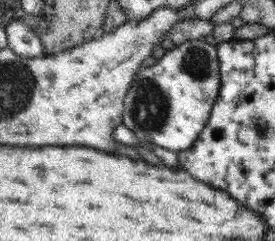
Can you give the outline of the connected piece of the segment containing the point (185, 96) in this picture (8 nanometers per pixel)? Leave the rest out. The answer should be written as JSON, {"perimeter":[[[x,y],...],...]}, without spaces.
{"perimeter":[[[204,39],[175,45],[149,67],[138,69],[124,101],[123,124],[138,138],[170,151],[192,147],[206,127],[220,89],[217,46]]]}

